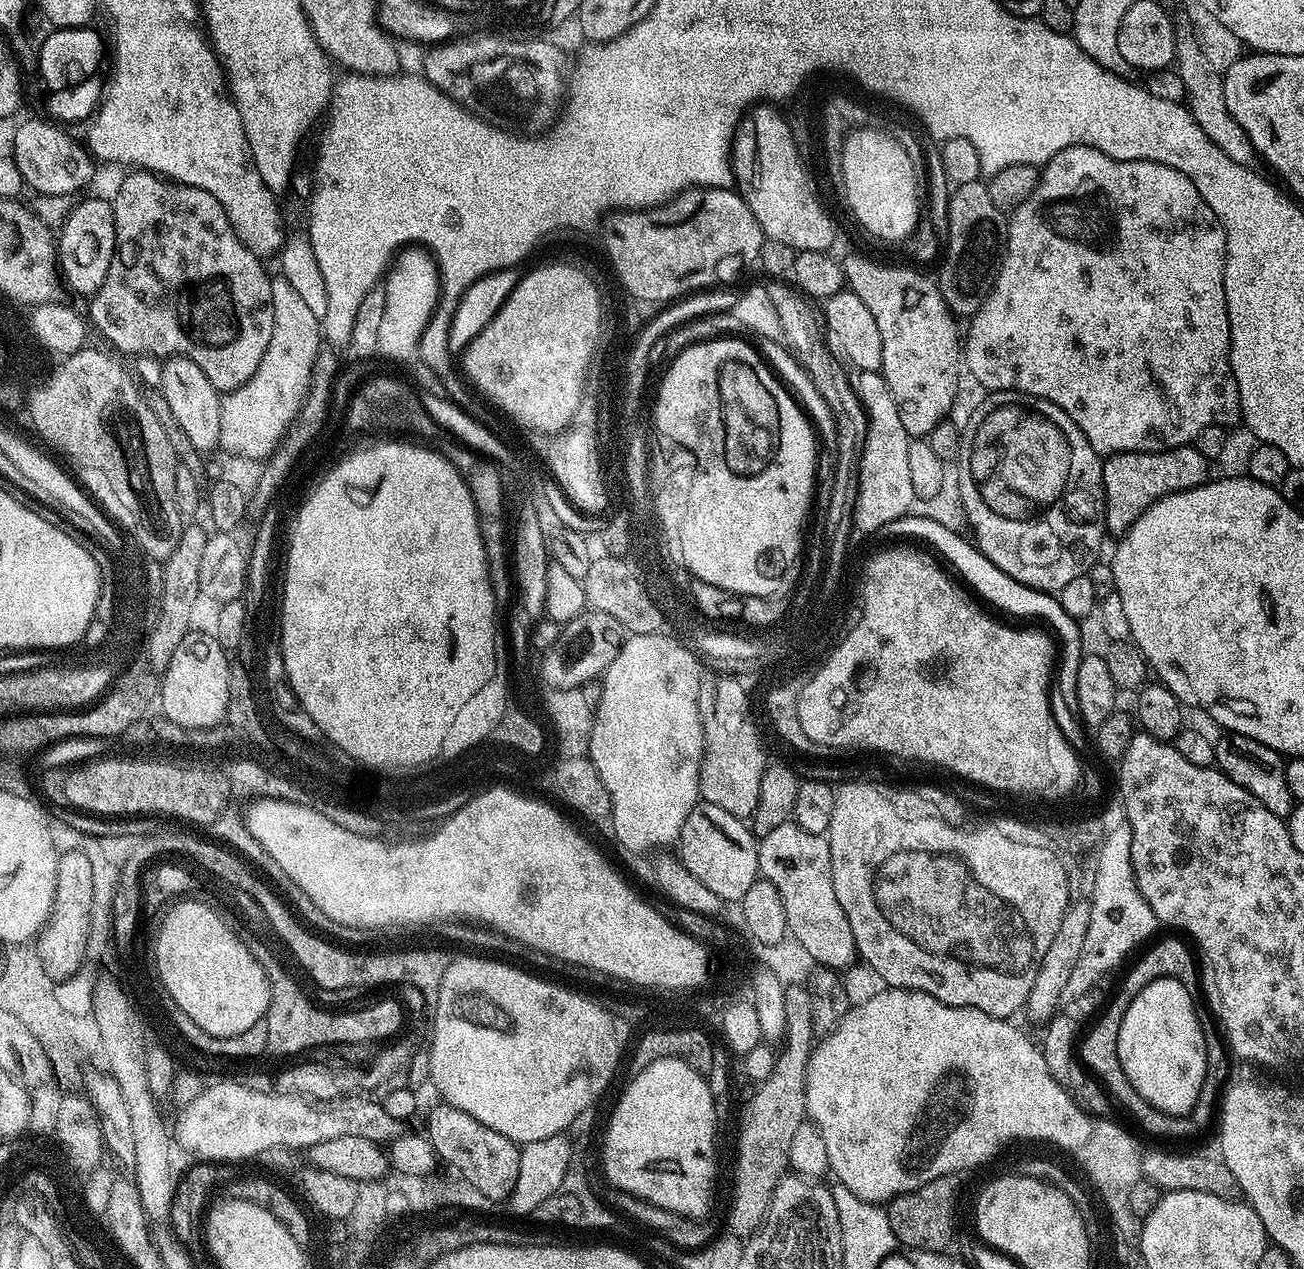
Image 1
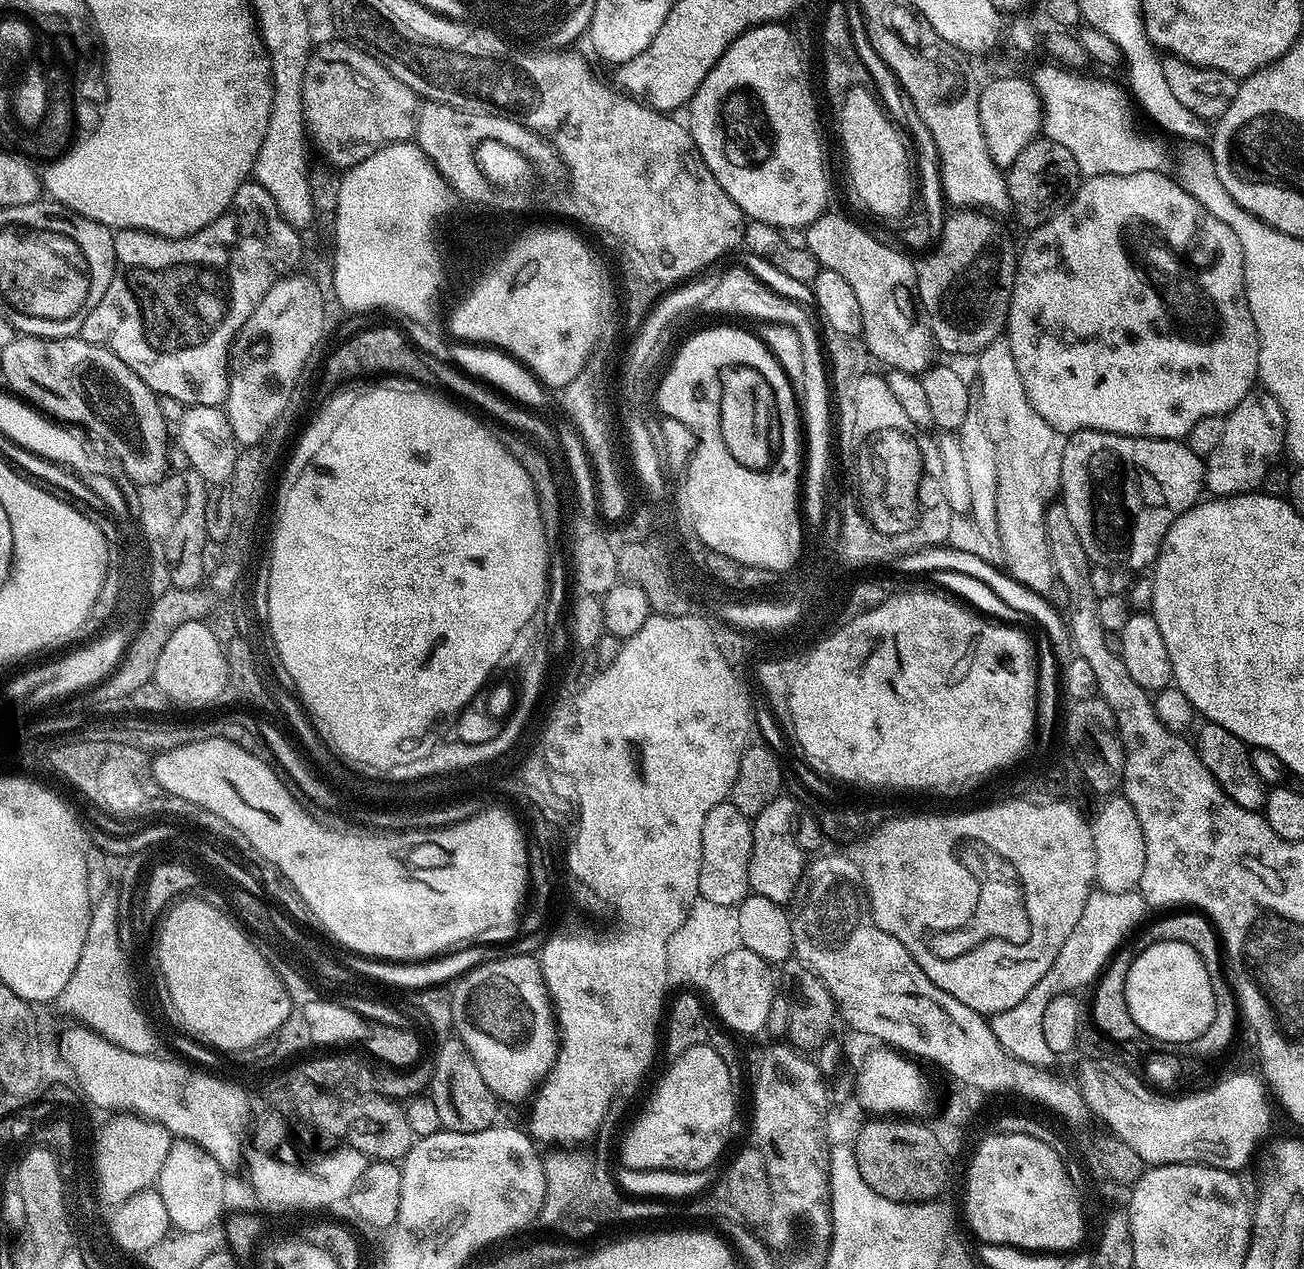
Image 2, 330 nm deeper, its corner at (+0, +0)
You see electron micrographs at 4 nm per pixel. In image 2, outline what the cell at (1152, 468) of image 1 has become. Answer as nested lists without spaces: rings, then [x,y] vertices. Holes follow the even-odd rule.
[[[1082,430],[1071,433],[1066,442],[1058,491],[1064,495],[1062,502],[1078,534],[1078,542],[1082,542],[1082,550],[1086,550],[1093,565],[1113,570],[1144,570],[1155,561],[1173,522],[1201,499],[1205,491],[1204,473],[1205,461],[1180,440]]]

